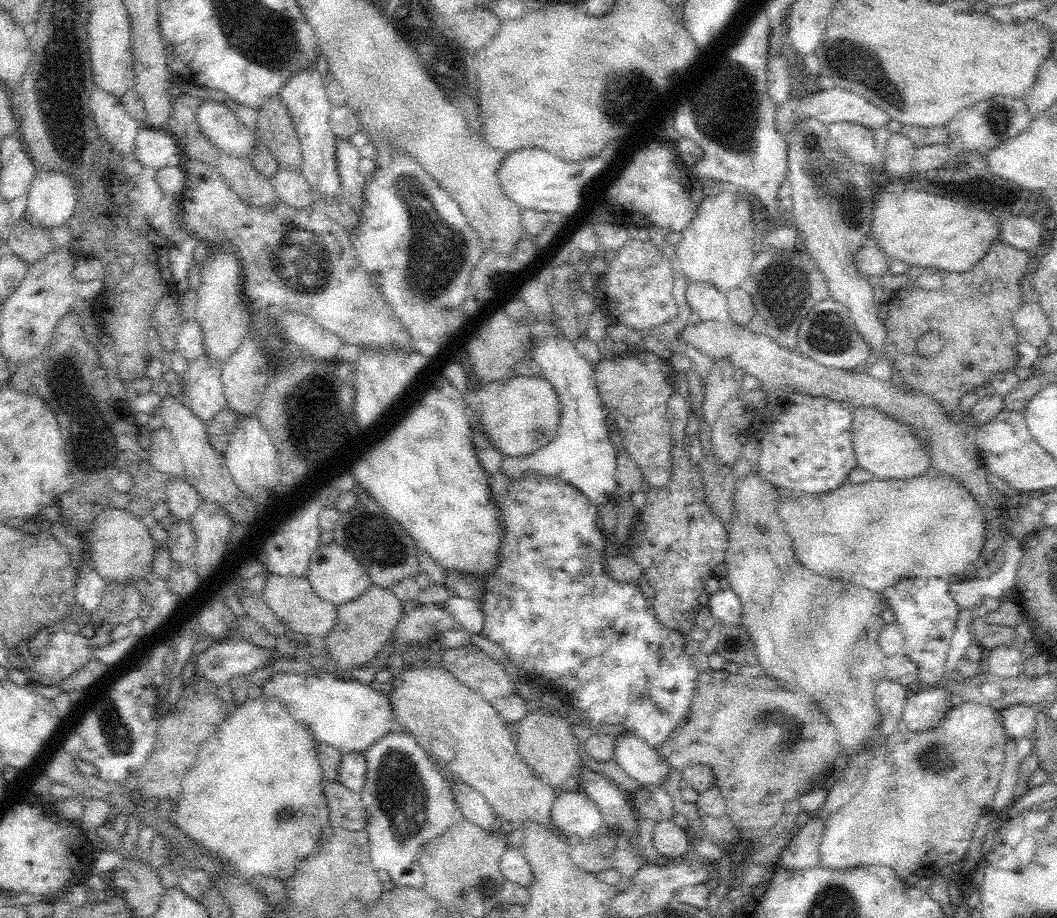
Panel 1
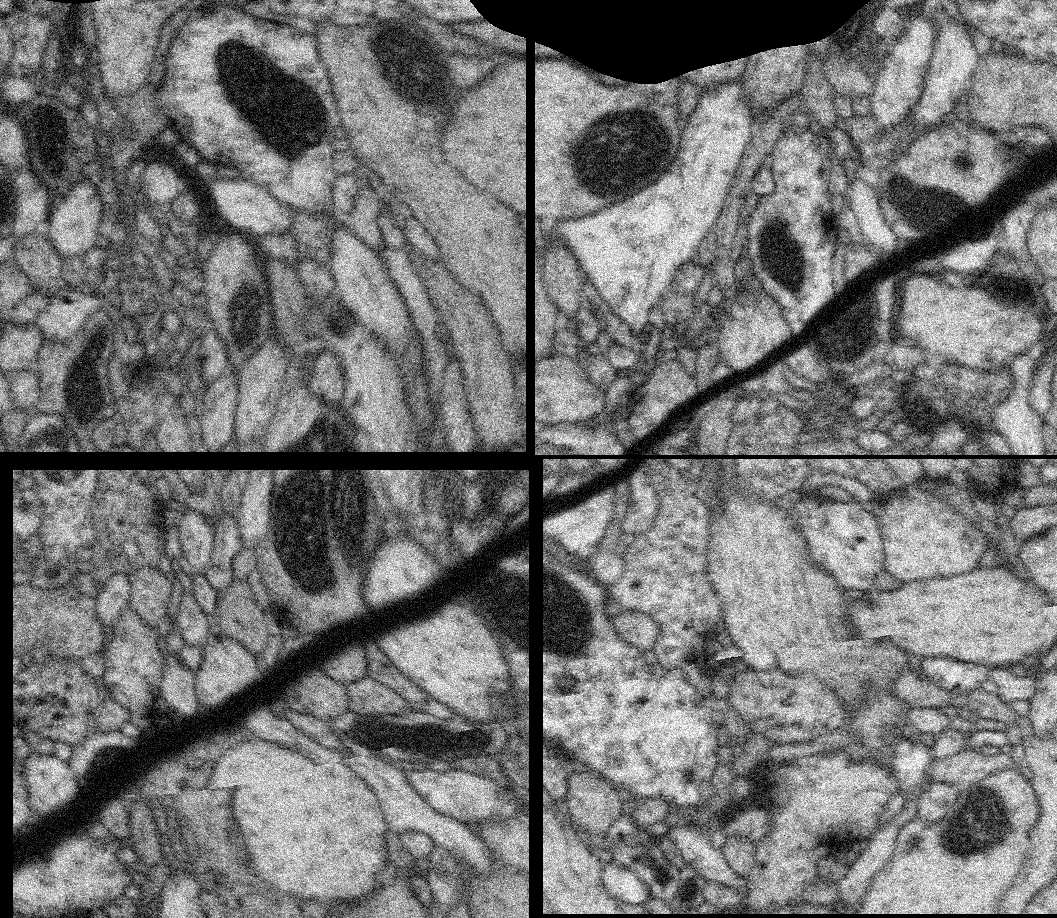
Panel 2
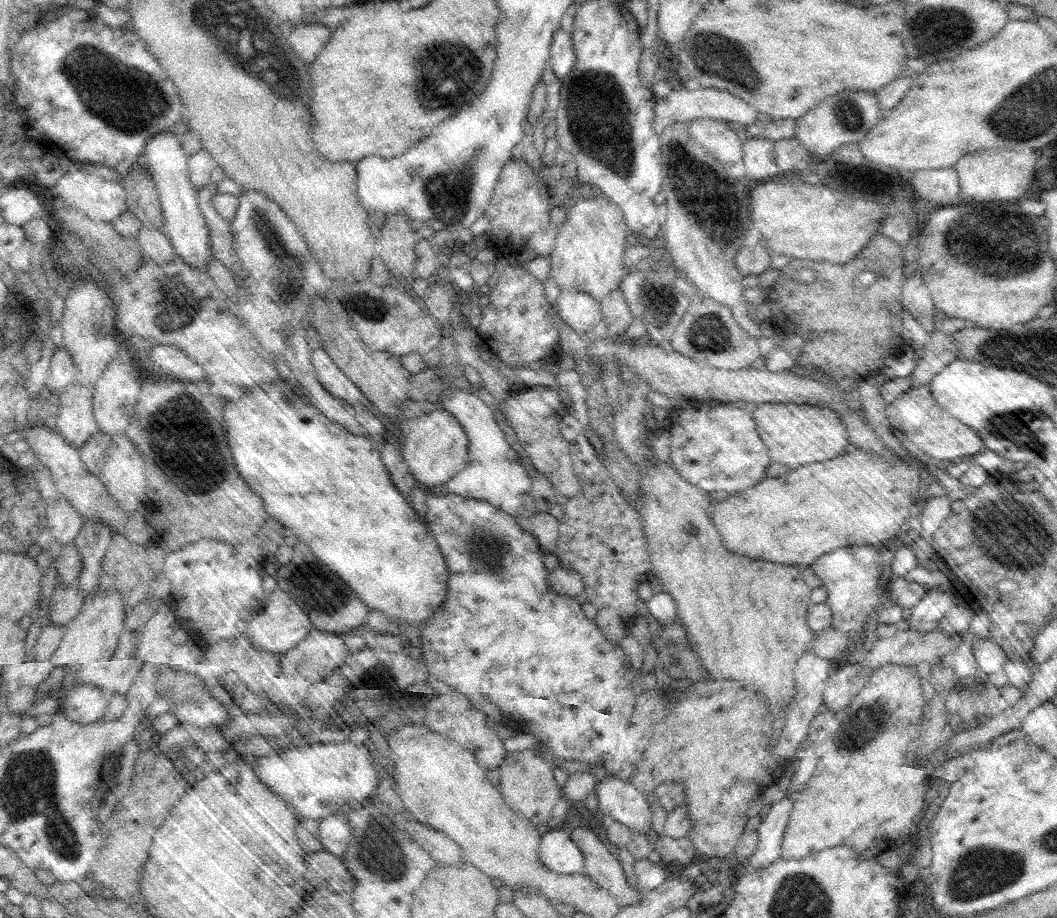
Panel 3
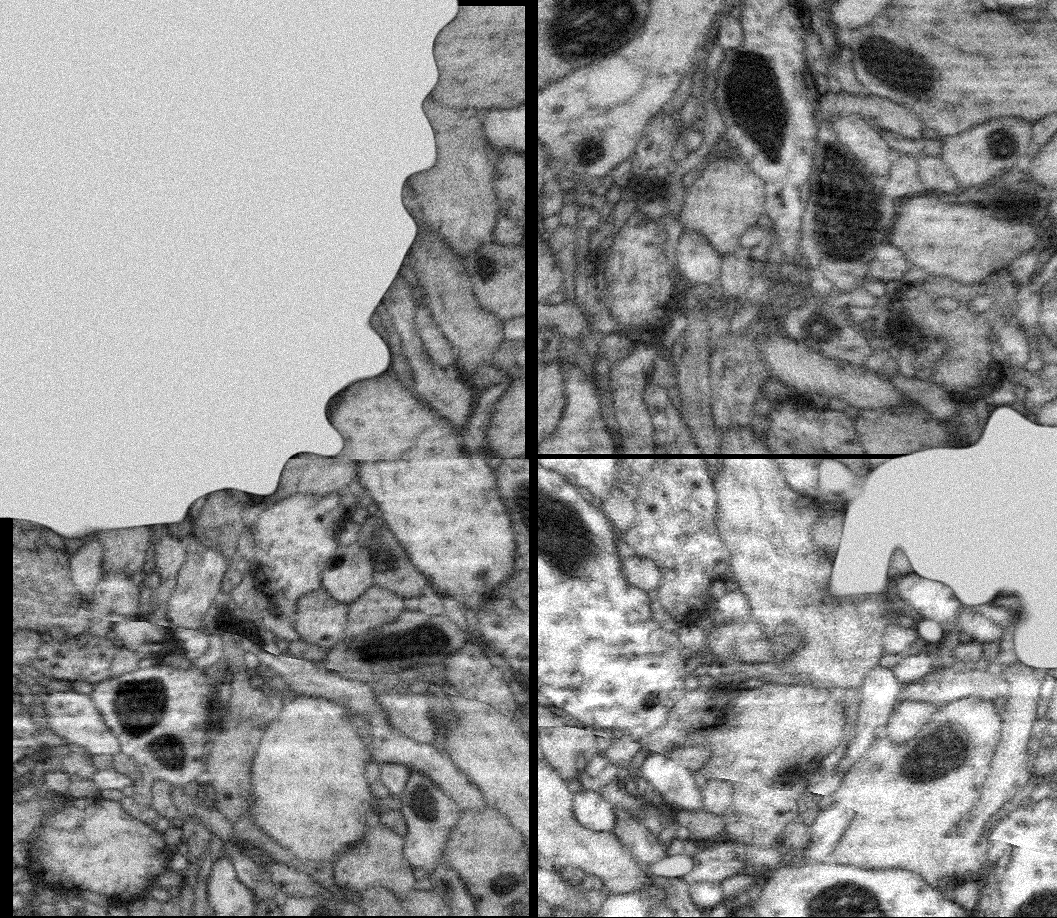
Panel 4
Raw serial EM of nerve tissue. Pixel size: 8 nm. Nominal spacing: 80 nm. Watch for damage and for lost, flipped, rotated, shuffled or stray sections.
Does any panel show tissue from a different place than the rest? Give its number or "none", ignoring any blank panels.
none

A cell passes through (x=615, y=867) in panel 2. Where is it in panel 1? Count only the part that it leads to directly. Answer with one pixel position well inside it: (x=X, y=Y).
(x=575, y=812)

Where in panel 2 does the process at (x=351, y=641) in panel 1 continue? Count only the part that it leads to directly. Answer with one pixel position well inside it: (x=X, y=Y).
(x=375, y=696)

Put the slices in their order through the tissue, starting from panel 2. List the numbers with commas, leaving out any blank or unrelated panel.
2, 4, 3, 1

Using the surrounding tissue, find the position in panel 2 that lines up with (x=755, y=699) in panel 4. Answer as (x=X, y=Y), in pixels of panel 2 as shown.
(x=792, y=771)

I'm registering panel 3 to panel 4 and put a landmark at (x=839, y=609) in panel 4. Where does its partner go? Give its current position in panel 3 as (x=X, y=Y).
(x=760, y=592)

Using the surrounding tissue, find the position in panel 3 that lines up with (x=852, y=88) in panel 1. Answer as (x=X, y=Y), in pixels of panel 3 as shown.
(x=715, y=87)

